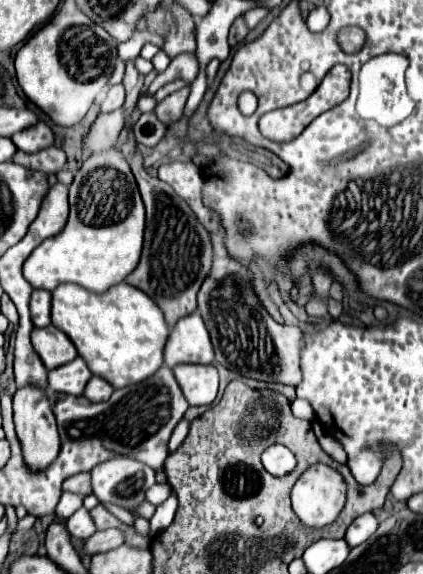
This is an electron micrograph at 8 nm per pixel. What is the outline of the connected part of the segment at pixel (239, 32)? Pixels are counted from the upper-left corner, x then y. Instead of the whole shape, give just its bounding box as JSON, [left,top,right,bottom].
[229,16,249,46]

